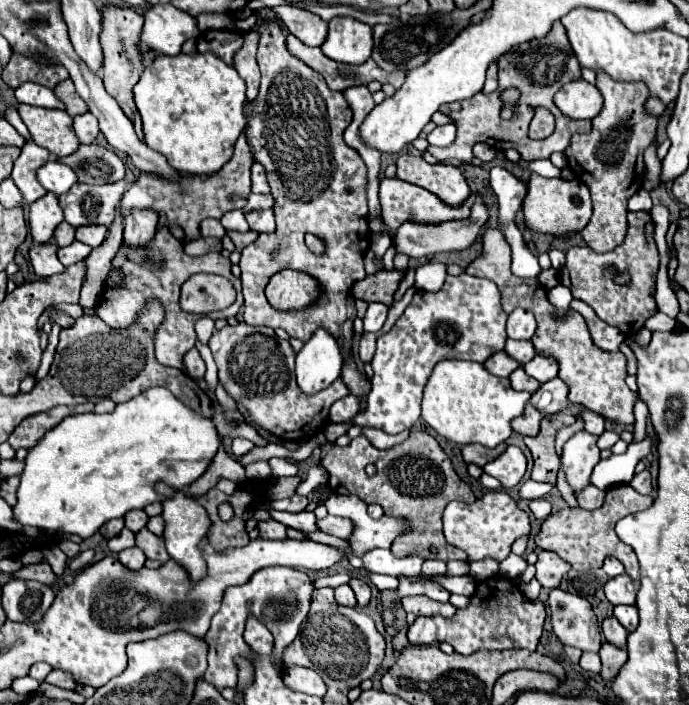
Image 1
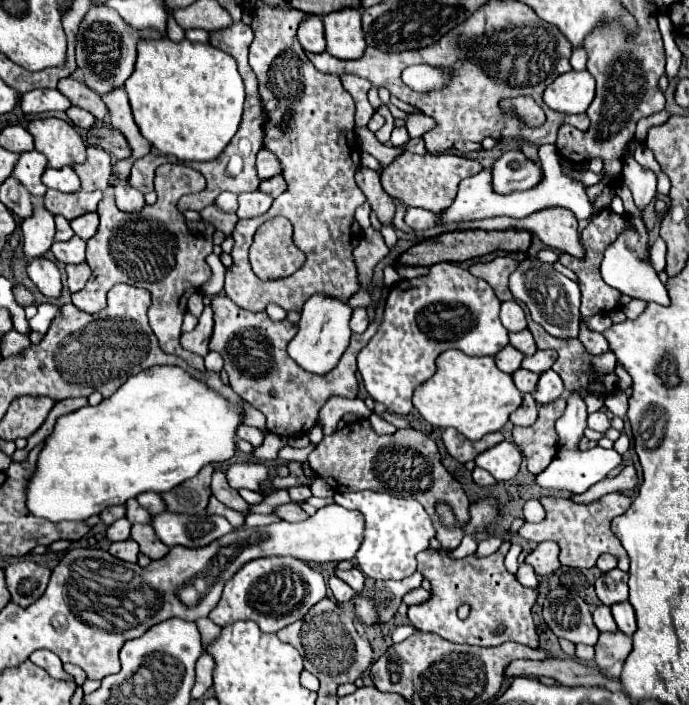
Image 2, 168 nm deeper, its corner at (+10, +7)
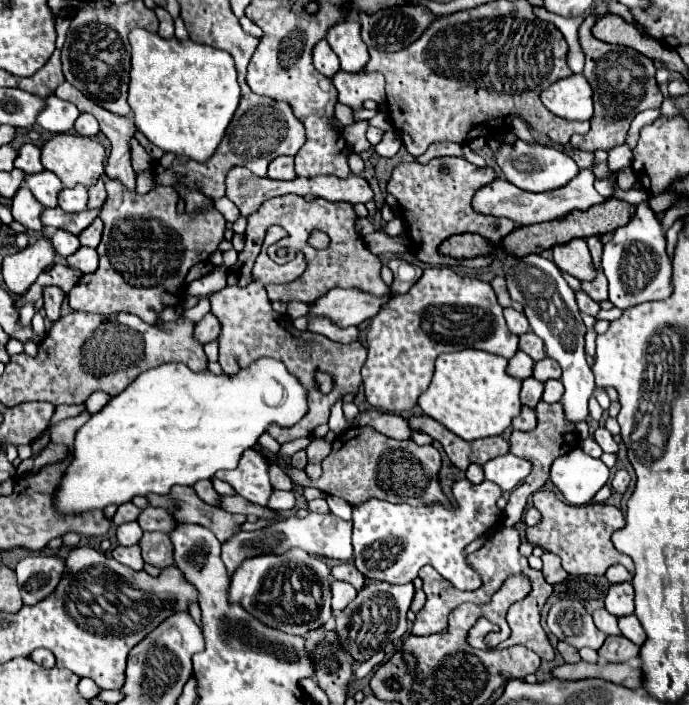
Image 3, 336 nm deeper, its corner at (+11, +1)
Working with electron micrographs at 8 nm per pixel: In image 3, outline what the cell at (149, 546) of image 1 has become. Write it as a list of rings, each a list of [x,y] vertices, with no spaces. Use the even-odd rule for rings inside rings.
[[[143,532],[139,546],[143,550],[143,560],[157,568],[173,566],[173,546],[167,534]]]

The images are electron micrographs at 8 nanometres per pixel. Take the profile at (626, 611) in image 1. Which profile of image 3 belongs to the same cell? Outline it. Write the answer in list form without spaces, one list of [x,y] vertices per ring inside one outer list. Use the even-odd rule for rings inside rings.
[[[633,614],[619,618],[619,630],[625,638],[629,638],[637,646],[641,646],[645,642],[645,632],[643,632],[637,616],[633,616]]]

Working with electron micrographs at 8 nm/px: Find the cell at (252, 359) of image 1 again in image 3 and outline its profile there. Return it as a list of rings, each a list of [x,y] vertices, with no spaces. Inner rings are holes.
[[[271,226],[265,234],[261,252],[255,260],[253,266],[253,280],[247,288],[239,288],[239,286],[225,286],[223,290],[215,292],[209,296],[211,300],[211,312],[217,316],[217,320],[221,322],[221,334],[219,334],[219,364],[223,368],[223,372],[227,376],[235,376],[241,372],[241,368],[249,368],[255,360],[259,358],[273,358],[285,364],[285,368],[299,378],[299,382],[307,388],[307,404],[309,404],[309,412],[293,426],[289,428],[281,428],[277,424],[269,426],[269,434],[279,442],[291,442],[303,436],[311,436],[313,430],[319,424],[325,424],[329,420],[329,410],[331,406],[343,398],[345,394],[357,394],[359,384],[361,384],[361,366],[367,358],[367,348],[361,342],[351,342],[351,344],[341,344],[341,342],[333,342],[327,336],[315,334],[311,340],[305,340],[301,336],[295,336],[289,332],[289,328],[285,328],[279,320],[279,316],[273,312],[271,302],[267,298],[267,290],[265,286],[269,284],[287,284],[297,280],[305,268],[305,256],[301,252],[297,252],[295,260],[279,266],[275,264],[269,254],[267,248],[271,244],[275,244],[277,240],[285,238],[287,232],[281,226]],[[317,372],[325,372],[333,378],[333,388],[329,394],[323,394],[315,382],[315,374]]]

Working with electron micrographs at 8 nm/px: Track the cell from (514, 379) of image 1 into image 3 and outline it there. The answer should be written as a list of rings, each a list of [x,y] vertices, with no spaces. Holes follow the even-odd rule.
[[[525,378],[523,380],[523,386],[521,386],[521,402],[525,406],[535,406],[539,400],[541,400],[541,394],[543,394],[543,384],[537,382],[535,378]]]

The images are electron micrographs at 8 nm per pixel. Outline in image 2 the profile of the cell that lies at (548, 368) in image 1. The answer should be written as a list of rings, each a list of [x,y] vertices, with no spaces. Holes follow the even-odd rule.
[[[538,350],[534,356],[526,356],[524,358],[522,368],[530,370],[530,372],[536,372],[536,374],[542,374],[542,372],[550,370],[554,362],[556,362],[554,350]]]

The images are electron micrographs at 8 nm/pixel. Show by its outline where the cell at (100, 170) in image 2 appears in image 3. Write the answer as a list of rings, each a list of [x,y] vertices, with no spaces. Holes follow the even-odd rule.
[[[101,176],[101,178],[97,180],[97,184],[89,186],[87,192],[89,192],[87,208],[101,208],[101,204],[103,204],[105,198],[107,198],[107,194],[105,194],[105,176]]]

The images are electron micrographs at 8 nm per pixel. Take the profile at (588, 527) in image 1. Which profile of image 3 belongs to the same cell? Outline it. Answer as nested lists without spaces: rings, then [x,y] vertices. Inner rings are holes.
[[[539,490],[533,494],[533,506],[541,512],[541,524],[527,528],[525,540],[533,546],[549,550],[561,558],[561,564],[567,574],[603,574],[613,564],[623,564],[629,572],[633,572],[633,560],[615,550],[611,542],[611,534],[625,526],[625,516],[617,506],[611,504],[585,504],[585,506],[569,506],[559,500],[549,490]]]

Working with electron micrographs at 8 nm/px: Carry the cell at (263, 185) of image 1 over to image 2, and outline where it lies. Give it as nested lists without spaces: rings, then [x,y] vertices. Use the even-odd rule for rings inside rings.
[[[260,150],[258,152],[258,158],[256,158],[256,170],[258,170],[258,176],[262,180],[268,180],[276,174],[282,174],[282,164],[278,162],[278,158],[274,158],[274,154],[270,154],[270,150]]]

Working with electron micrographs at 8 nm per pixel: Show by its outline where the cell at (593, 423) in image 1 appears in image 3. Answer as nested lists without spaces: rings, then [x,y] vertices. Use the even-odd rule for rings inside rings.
[[[599,426],[593,434],[593,438],[597,440],[597,444],[603,448],[603,452],[617,452],[617,444],[611,436],[611,432],[605,428],[605,426]]]

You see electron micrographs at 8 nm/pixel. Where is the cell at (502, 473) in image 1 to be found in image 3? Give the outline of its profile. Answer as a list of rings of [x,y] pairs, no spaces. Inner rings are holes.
[[[507,452],[483,464],[485,478],[501,486],[503,492],[511,492],[525,476],[531,472],[531,464],[525,458],[517,458],[515,454]]]

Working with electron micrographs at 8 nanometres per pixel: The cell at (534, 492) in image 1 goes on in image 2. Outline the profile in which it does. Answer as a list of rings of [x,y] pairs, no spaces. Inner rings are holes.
[[[600,446],[586,452],[558,450],[550,466],[536,476],[536,482],[542,488],[582,494],[596,482],[604,480],[620,462],[622,456],[618,452]]]

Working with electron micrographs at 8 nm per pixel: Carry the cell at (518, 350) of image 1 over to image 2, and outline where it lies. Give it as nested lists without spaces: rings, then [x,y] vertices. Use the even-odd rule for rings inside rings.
[[[522,330],[522,332],[512,332],[510,334],[510,344],[514,348],[518,348],[520,352],[524,352],[526,356],[532,356],[538,348],[536,348],[536,342],[530,334],[530,330]]]

